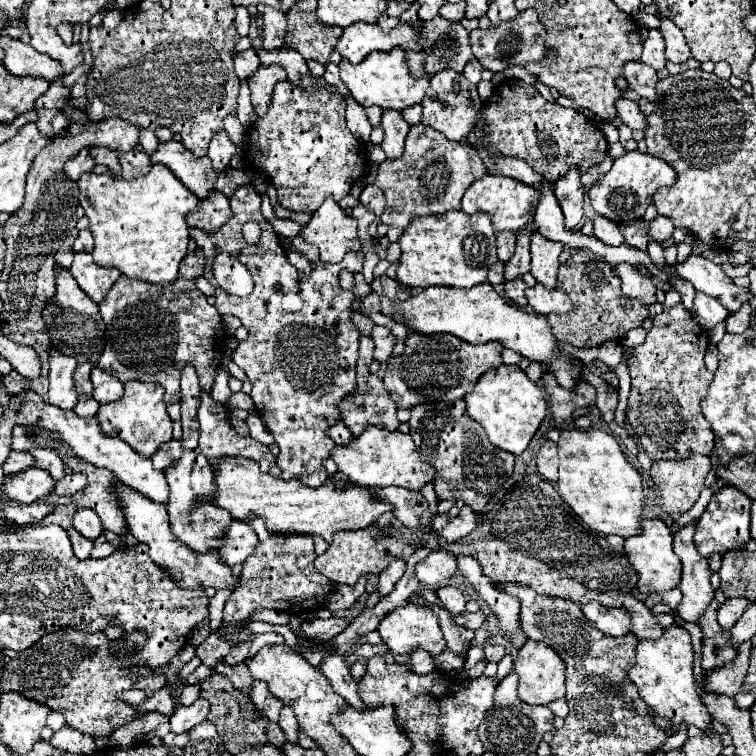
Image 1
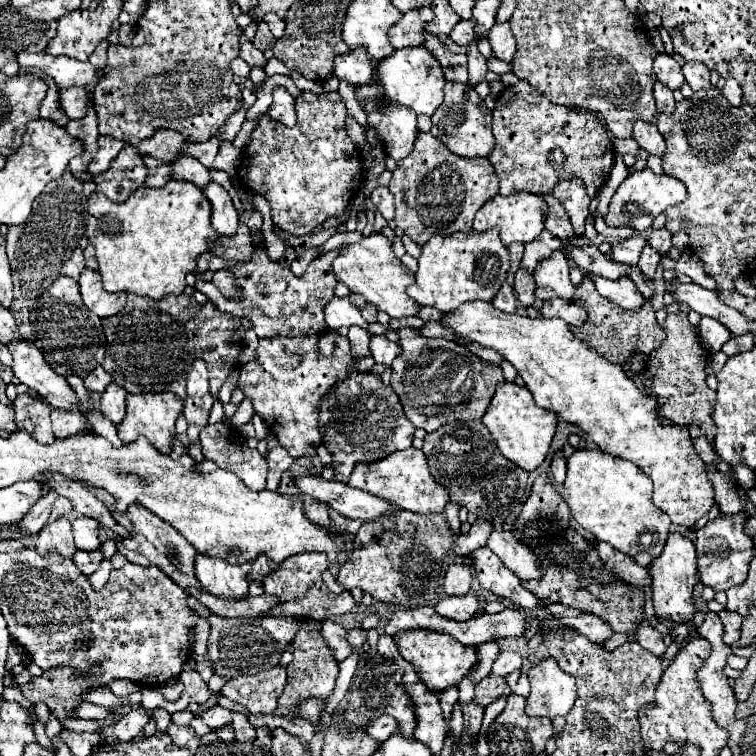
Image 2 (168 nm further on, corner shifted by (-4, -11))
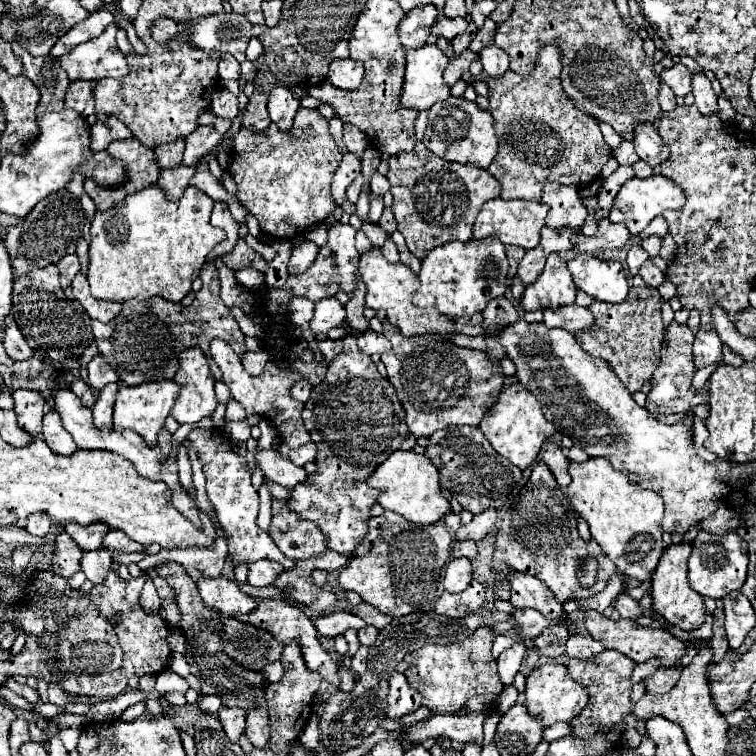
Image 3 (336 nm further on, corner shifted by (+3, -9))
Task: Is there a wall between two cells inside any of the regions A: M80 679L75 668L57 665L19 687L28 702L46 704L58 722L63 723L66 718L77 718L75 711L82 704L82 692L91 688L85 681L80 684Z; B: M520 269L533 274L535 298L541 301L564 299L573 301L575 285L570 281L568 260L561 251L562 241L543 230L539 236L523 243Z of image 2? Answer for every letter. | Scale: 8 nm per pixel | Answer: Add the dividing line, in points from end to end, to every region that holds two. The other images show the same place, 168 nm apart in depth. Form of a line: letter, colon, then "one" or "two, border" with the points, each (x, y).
A: one
B: two, border (560, 250), (555, 249), (547, 257), (544, 257), (535, 266), (533, 273)

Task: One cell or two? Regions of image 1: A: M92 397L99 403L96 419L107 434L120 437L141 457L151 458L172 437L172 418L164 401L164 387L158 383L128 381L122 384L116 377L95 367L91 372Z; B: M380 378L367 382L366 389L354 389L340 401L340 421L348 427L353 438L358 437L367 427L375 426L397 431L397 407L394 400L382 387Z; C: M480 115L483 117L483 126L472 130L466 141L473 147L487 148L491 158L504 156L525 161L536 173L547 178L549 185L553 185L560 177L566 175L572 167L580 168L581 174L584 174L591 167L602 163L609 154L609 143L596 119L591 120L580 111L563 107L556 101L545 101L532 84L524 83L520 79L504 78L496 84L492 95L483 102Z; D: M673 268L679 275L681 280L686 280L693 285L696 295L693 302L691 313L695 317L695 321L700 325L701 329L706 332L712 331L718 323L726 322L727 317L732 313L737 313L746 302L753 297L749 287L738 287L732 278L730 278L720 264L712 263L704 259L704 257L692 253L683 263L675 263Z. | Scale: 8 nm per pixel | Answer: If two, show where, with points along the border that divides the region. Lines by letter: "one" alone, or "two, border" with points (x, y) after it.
A: two, border (123, 384), (123, 393), (119, 399), (100, 405)
B: one
C: one
D: two, border (697, 292), (700, 291), (713, 296), (730, 314)

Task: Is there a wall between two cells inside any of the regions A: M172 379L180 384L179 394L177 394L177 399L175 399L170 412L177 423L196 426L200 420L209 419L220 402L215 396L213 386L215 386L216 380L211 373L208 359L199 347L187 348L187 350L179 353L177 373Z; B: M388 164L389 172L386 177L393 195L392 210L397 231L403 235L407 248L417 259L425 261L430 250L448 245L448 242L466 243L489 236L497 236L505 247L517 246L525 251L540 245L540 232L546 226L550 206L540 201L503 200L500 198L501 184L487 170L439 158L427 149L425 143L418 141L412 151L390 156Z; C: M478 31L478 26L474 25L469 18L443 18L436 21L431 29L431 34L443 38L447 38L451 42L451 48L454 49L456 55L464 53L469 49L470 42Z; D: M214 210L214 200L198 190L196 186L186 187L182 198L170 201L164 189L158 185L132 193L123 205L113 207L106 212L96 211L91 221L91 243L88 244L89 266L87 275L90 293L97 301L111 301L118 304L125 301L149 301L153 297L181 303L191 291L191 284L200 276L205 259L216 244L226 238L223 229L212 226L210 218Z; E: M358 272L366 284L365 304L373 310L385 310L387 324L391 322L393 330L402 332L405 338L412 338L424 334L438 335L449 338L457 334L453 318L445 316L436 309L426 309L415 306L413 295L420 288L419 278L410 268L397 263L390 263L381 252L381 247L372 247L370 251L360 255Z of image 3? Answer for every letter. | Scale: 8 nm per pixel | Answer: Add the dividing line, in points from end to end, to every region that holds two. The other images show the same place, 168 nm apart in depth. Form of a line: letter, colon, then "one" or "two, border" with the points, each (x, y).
A: one
B: two, border (499, 198), (489, 199), (480, 208), (472, 226), (472, 236), (474, 238)
C: two, border (470, 21), (464, 32), (456, 35), (450, 41)
D: one
E: one

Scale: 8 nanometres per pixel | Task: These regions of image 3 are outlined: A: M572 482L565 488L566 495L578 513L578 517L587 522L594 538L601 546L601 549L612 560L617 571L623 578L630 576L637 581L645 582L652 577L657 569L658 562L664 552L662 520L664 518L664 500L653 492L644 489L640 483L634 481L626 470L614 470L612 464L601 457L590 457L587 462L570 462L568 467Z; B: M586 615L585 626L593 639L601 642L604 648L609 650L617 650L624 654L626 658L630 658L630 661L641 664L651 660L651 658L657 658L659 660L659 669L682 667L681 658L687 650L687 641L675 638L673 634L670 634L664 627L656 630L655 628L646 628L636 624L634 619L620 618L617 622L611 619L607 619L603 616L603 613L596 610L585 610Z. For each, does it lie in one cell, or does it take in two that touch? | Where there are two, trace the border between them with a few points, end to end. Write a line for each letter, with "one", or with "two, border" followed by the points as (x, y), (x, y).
A: one
B: one

